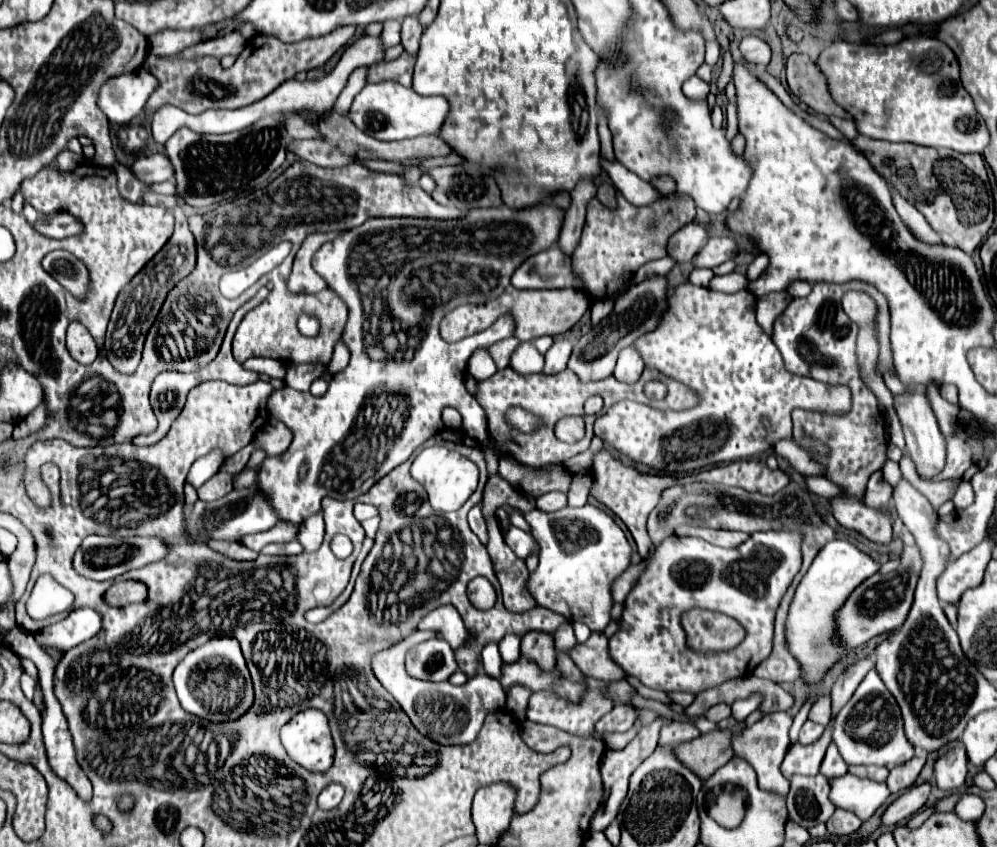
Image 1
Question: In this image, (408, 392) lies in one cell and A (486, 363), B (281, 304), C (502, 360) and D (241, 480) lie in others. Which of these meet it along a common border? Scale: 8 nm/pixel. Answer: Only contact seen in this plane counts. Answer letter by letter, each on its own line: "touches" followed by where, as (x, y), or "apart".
A: touches (471, 355)
B: touches (346, 307)
C: touches (499, 341)
D: touches (256, 476)

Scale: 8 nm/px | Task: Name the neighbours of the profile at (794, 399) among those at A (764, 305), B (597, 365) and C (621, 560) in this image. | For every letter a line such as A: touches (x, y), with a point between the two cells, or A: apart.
A: touches (758, 322)
B: touches (659, 319)
C: apart

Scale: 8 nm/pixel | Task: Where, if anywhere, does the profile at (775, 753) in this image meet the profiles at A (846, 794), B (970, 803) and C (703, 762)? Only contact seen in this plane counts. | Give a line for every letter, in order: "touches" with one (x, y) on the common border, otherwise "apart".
A: apart
B: apart
C: touches (731, 739)

